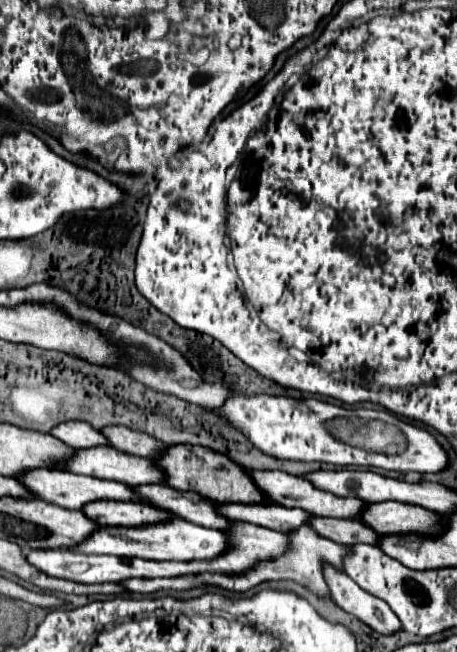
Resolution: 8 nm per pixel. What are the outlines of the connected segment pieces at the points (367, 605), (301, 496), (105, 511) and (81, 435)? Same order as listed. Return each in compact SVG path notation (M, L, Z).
M325 564L323 576L327 578L331 598L343 610L357 616L359 620L363 620L367 626L371 626L379 634L393 634L401 630L401 622L395 616L395 612L389 608L389 604L365 592L351 578L347 578L345 572L335 570L333 566Z
M251 470L251 478L255 478L255 482L259 482L259 490L267 490L267 498L271 498L273 504L279 504L285 508L301 508L313 516L357 518L359 512L365 508L365 502L359 498L339 498L335 494L317 490L311 482L303 480L301 476L283 474L281 470Z
M99 500L81 508L89 520L99 526L141 526L173 518L167 510L145 506L141 502L115 502Z
M79 420L63 422L63 424L55 426L55 430L51 430L51 434L71 448L91 448L97 444L107 444L107 440L101 436L99 430L95 430L91 424L79 422Z

